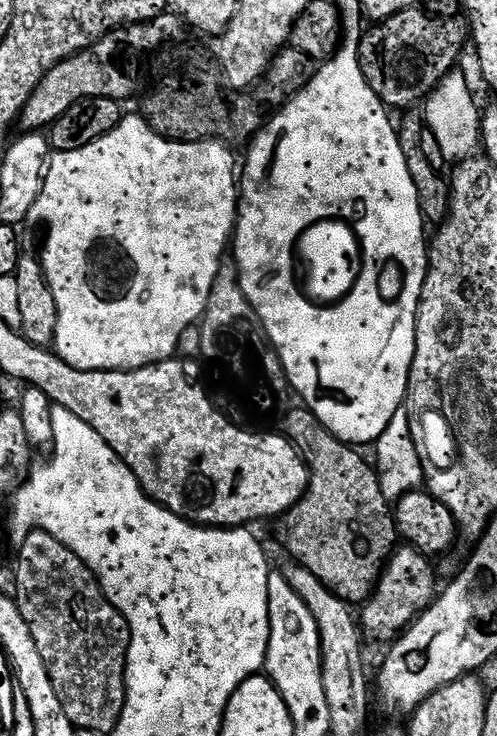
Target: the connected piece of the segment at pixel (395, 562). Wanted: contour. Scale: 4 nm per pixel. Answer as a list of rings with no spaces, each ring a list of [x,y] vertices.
[[[397,547],[385,563],[372,597],[364,601],[358,612],[358,623],[363,635],[369,641],[370,639],[395,641],[417,615],[432,603],[438,592],[432,564],[433,561],[422,555],[416,548]]]

